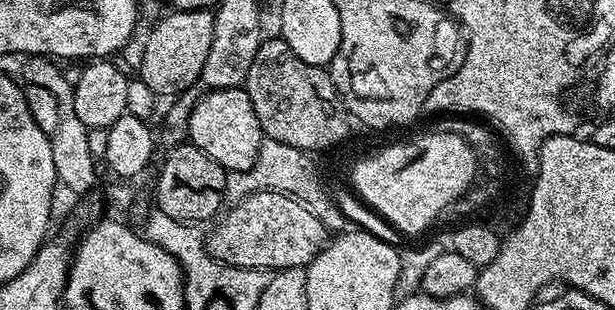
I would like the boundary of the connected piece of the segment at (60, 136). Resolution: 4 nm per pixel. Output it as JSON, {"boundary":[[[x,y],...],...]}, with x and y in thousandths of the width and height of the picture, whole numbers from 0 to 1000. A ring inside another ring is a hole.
{"boundary":[[[42,177],[33,200],[33,255],[49,277],[67,277],[80,290],[93,326],[93,403],[83,435],[80,435],[81,477],[85,481],[85,513],[91,584],[122,626],[138,632],[148,610],[156,581],[158,555],[153,545],[158,535],[156,513],[151,510],[145,481],[143,426],[145,413],[138,406],[124,374],[119,332],[120,274],[98,226],[98,213],[88,190],[80,190],[70,177]]]}

